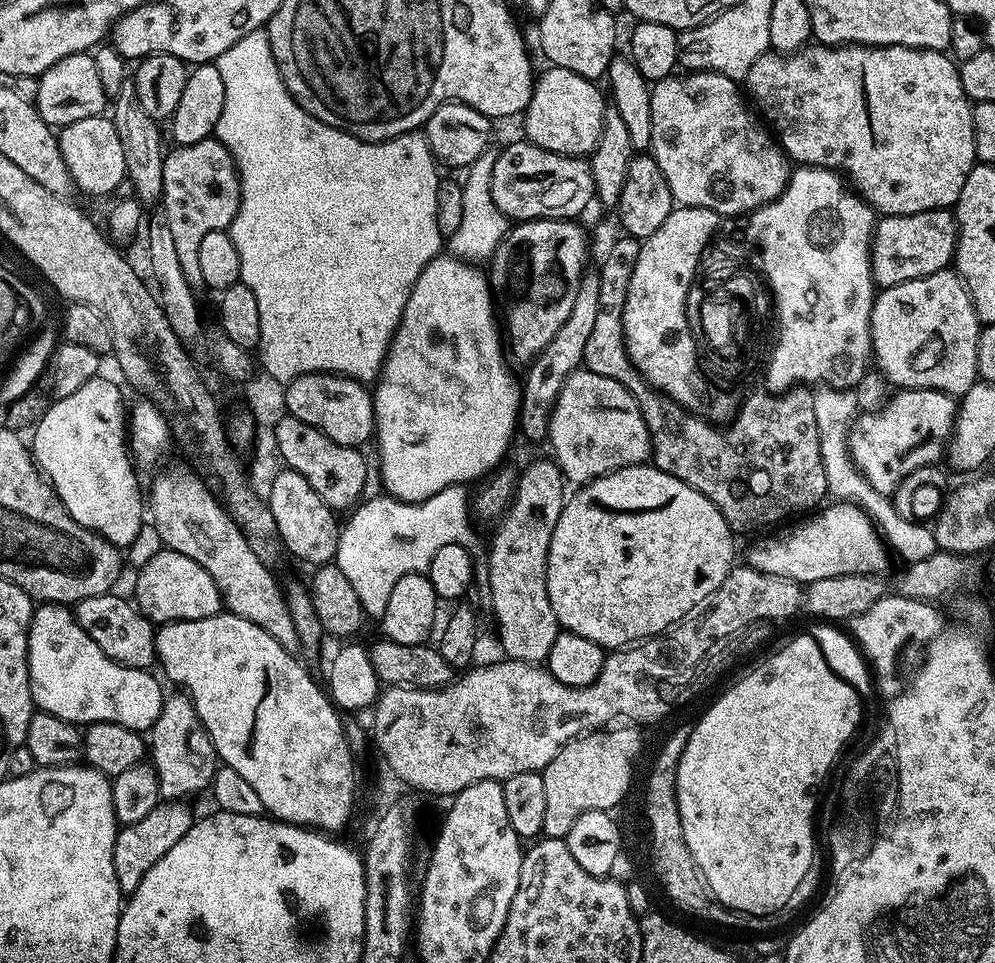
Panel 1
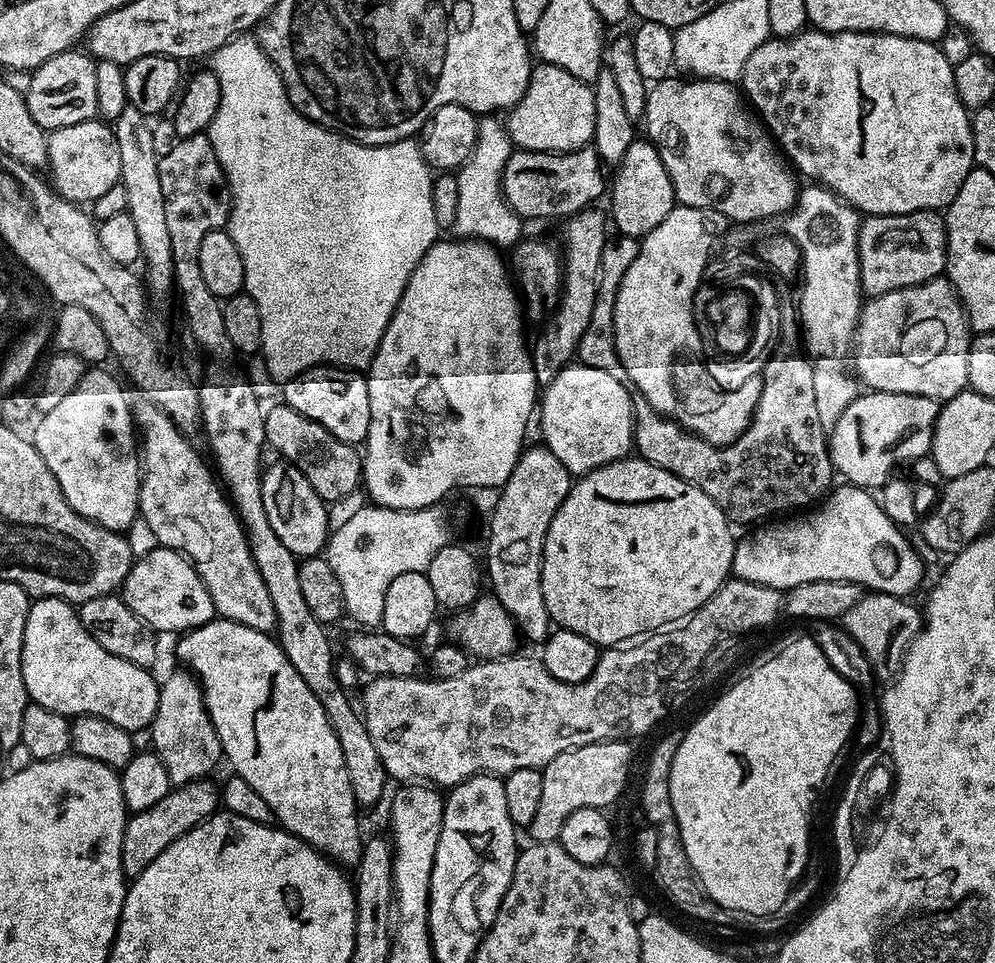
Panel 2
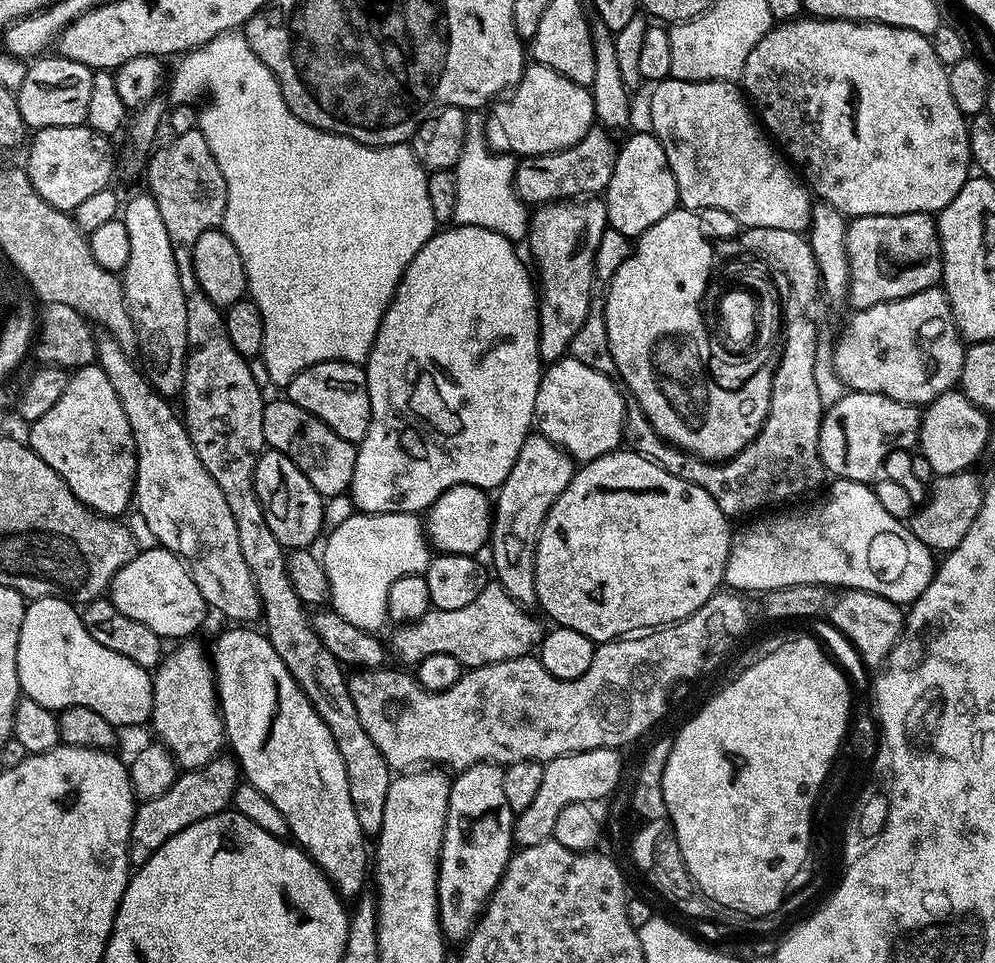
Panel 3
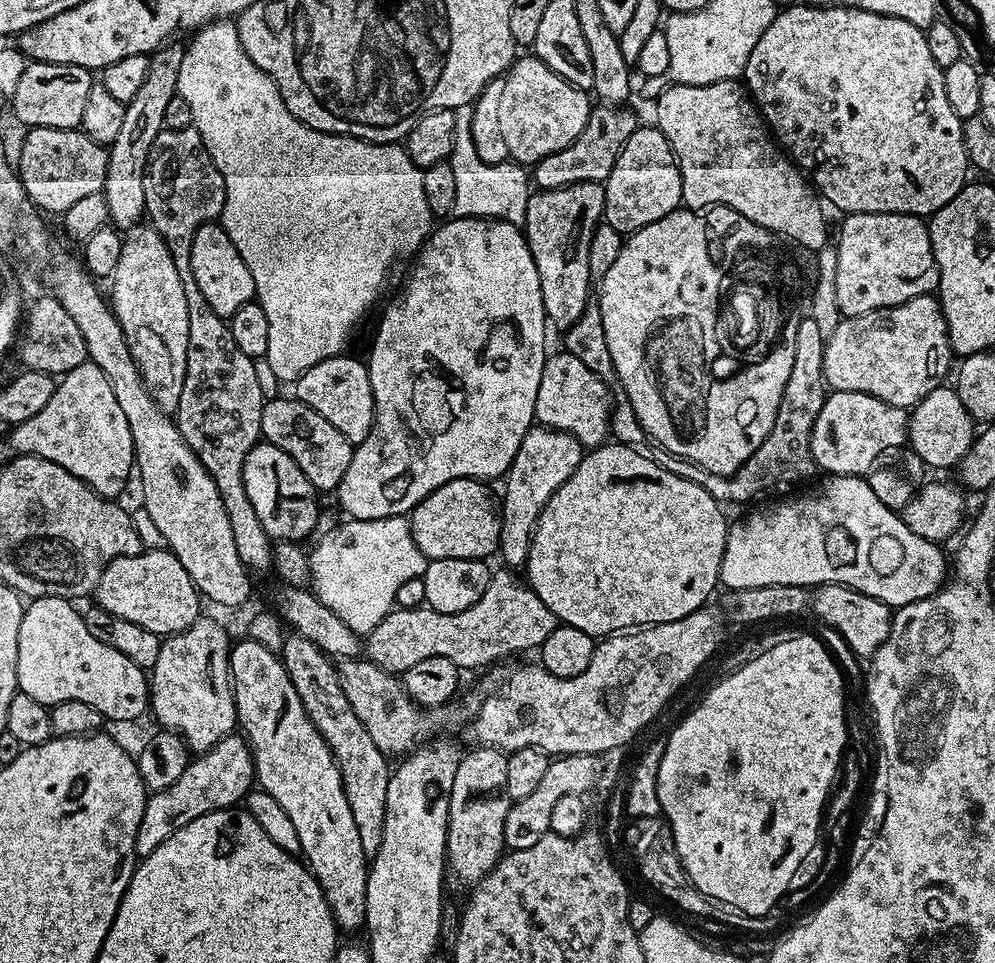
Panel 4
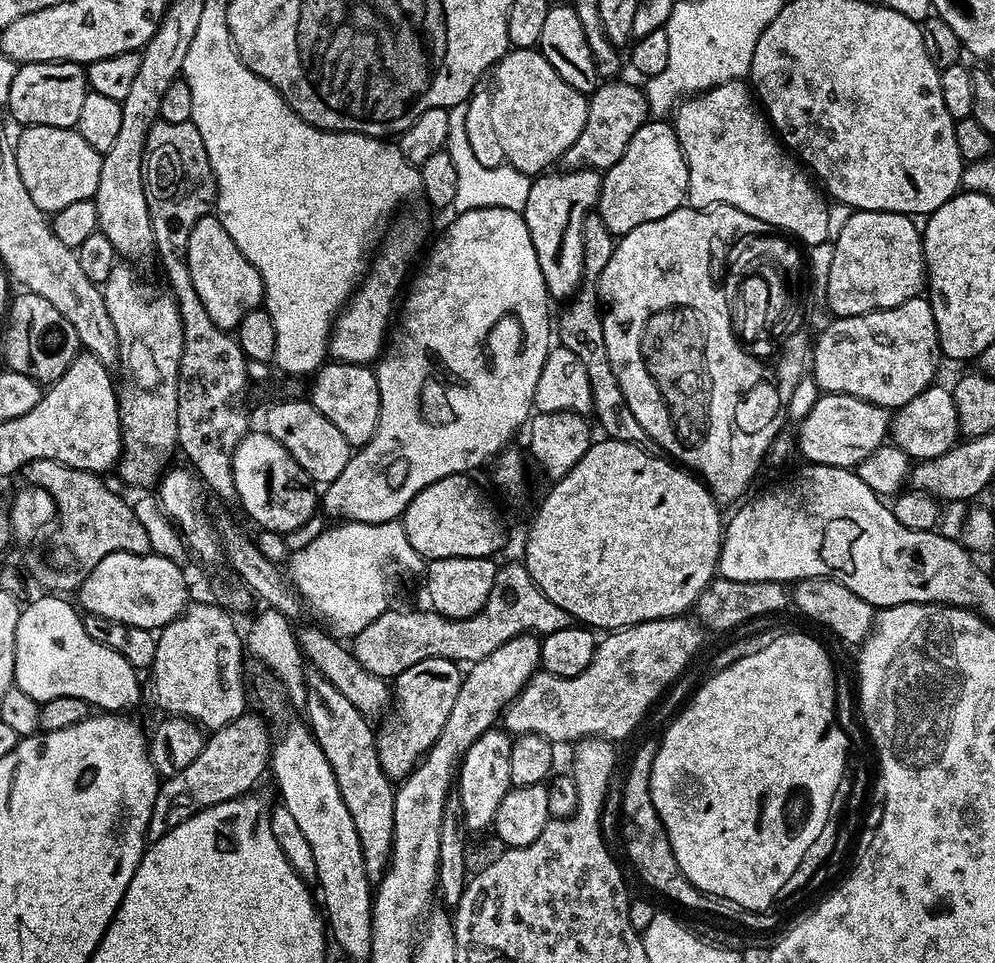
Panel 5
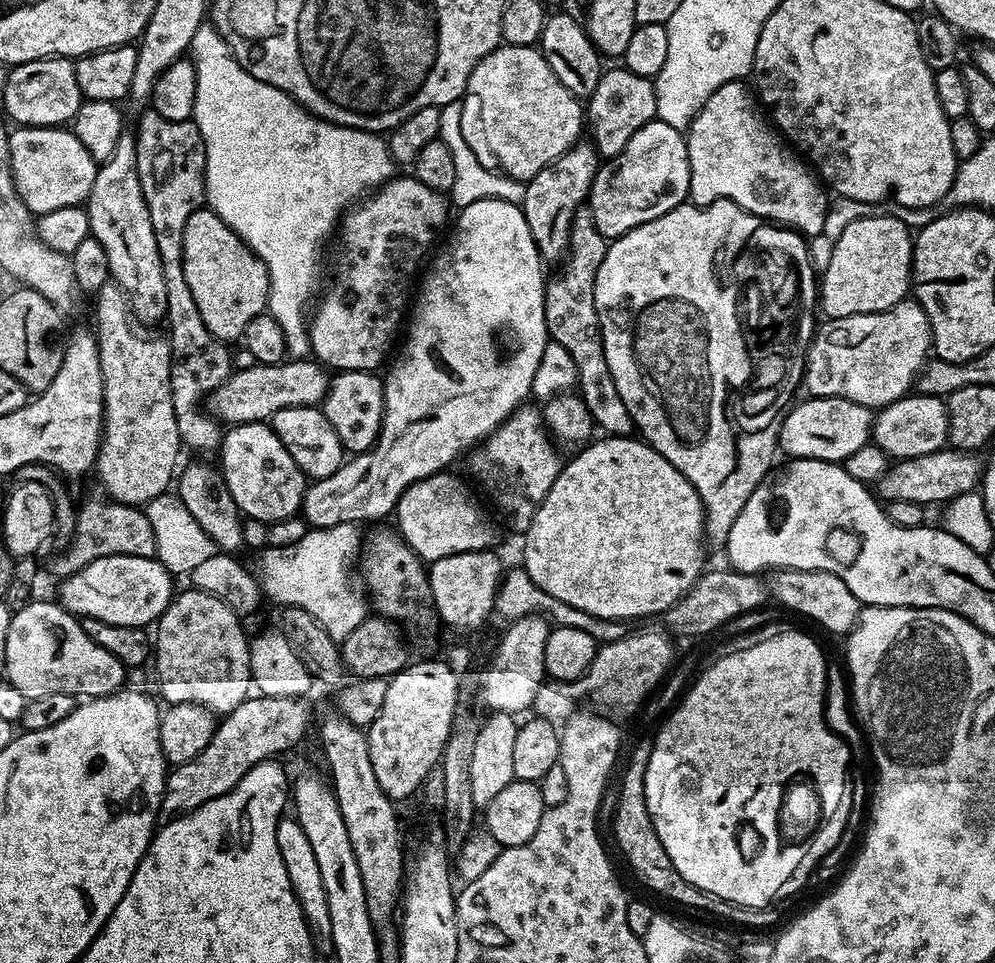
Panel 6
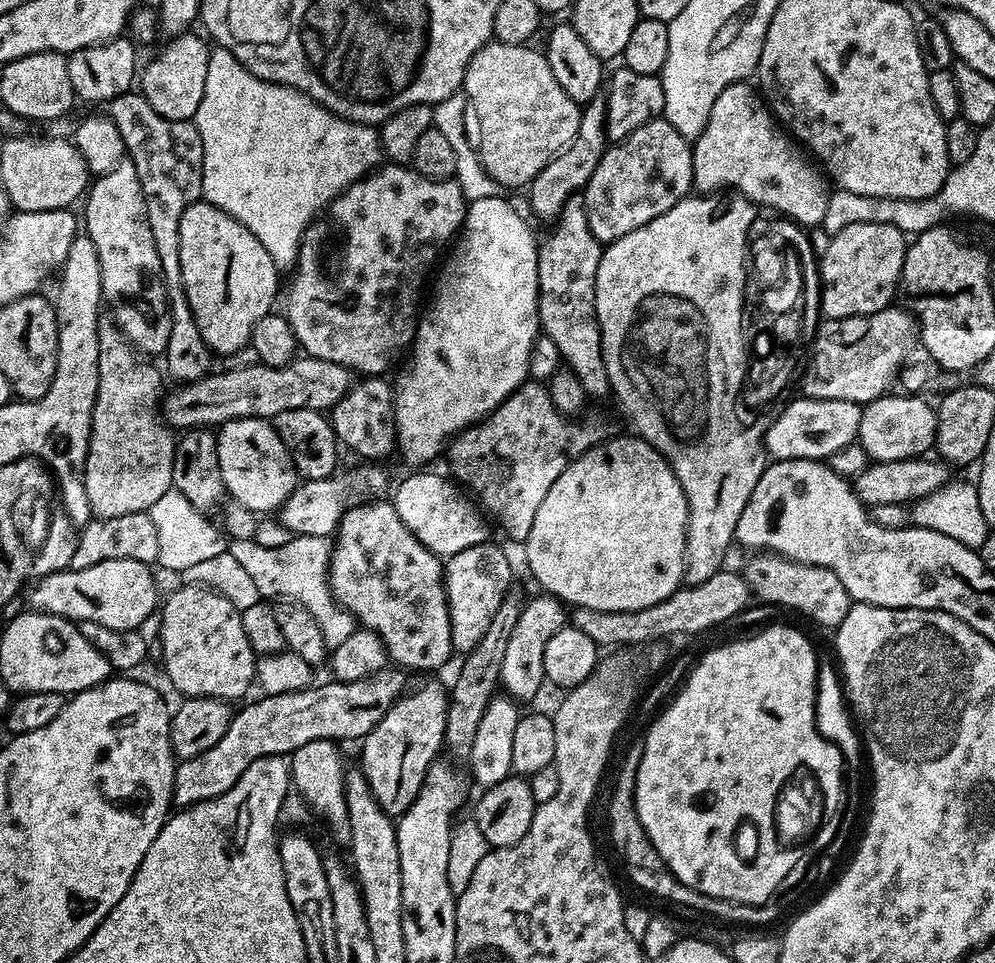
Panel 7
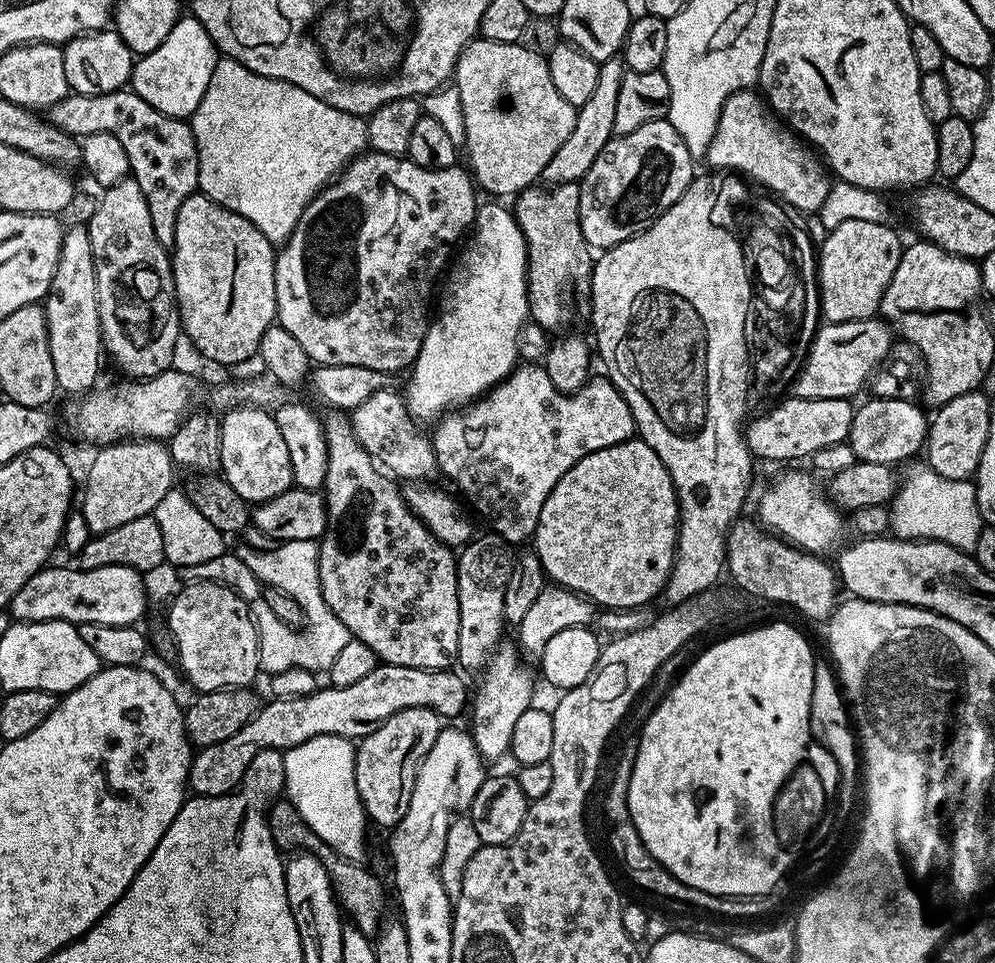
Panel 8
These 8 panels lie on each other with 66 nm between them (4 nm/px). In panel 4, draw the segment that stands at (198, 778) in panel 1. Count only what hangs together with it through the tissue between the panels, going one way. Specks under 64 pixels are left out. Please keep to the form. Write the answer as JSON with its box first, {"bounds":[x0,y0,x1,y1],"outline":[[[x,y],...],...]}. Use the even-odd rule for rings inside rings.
{"bounds":[150,618,237,753],"outline":[[[201,618],[181,632],[173,632],[161,643],[158,662],[150,670],[150,712],[156,715],[161,729],[176,732],[193,753],[209,752],[219,740],[233,735],[237,727],[236,699],[230,670],[230,639],[228,632],[216,620]]]}

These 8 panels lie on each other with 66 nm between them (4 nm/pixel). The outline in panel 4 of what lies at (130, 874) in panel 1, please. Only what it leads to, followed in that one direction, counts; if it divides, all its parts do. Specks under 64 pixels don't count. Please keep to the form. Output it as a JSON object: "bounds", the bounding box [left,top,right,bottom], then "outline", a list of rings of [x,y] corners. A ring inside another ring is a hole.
{"bounds":[136,734,256,856],"outline":[[[233,734],[222,738],[209,752],[201,752],[189,759],[186,770],[174,782],[174,786],[152,792],[144,807],[142,822],[136,835],[136,855],[149,856],[174,830],[202,818],[202,814],[217,812],[239,805],[253,791],[256,767],[252,761],[252,749],[243,735]]]}

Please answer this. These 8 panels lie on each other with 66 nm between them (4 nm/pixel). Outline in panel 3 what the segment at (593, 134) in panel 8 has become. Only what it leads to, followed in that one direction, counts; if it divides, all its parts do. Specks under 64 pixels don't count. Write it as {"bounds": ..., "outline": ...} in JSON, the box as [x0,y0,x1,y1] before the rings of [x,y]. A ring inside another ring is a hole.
{"bounds":[526,198,608,365],"outline":[[[573,198],[571,200],[554,200],[551,204],[539,205],[531,213],[526,244],[532,247],[532,256],[540,267],[538,272],[538,288],[542,293],[540,309],[540,337],[538,350],[541,361],[545,365],[552,364],[569,355],[574,334],[582,330],[582,322],[586,322],[586,314],[590,314],[590,302],[594,298],[592,284],[596,278],[596,251],[598,242],[602,242],[602,234],[608,228],[608,215],[603,199]]]}

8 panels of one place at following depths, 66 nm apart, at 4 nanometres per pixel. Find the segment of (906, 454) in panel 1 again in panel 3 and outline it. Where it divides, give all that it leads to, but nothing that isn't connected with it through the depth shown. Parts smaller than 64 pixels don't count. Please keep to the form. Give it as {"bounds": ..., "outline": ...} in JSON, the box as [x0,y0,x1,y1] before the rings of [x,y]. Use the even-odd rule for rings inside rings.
{"bounds":[820,391,921,484],"outline":[[[845,391],[838,402],[827,405],[820,427],[820,457],[833,477],[868,484],[881,475],[880,467],[891,452],[917,447],[921,409],[877,392]]]}

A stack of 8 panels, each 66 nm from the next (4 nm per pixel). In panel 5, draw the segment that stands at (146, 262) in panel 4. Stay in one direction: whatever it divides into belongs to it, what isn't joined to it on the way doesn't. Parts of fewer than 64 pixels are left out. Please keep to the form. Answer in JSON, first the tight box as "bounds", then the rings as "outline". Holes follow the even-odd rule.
{"bounds":[102,262,182,490],"outline":[[[118,262],[114,270],[110,270],[110,278],[102,285],[106,311],[110,314],[110,322],[114,322],[114,331],[118,334],[120,347],[119,367],[124,367],[128,375],[128,385],[118,392],[120,404],[120,437],[124,443],[118,461],[118,473],[128,484],[140,490],[148,488],[159,481],[166,465],[168,455],[177,451],[178,445],[178,370],[182,358],[182,318],[178,314],[176,299],[171,291],[163,287],[151,288],[136,277],[136,272],[127,263]]]}

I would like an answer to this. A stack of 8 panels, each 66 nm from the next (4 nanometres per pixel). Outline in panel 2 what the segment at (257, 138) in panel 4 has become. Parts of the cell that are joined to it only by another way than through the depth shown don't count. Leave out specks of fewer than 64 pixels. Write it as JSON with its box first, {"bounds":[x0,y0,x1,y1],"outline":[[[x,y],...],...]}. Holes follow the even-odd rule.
{"bounds":[206,34,438,382],"outline":[[[241,34],[233,40],[226,41],[219,50],[212,53],[210,63],[212,63],[210,71],[218,78],[220,101],[218,114],[214,114],[206,134],[214,146],[214,154],[218,154],[218,162],[232,191],[232,213],[228,216],[226,231],[232,237],[234,246],[238,246],[238,254],[242,254],[244,291],[250,298],[254,298],[258,314],[262,318],[260,352],[262,357],[264,356],[264,364],[268,367],[269,374],[277,382],[283,382],[294,378],[299,372],[321,366],[367,369],[378,350],[378,342],[382,342],[382,334],[402,298],[402,290],[406,290],[406,282],[410,282],[410,274],[414,274],[426,250],[430,250],[430,246],[438,239],[432,197],[433,169],[425,162],[424,155],[420,153],[419,143],[415,139],[399,140],[393,144],[359,144],[357,140],[333,132],[332,129],[317,124],[298,111],[286,94],[279,70],[272,65],[255,35]]]}

